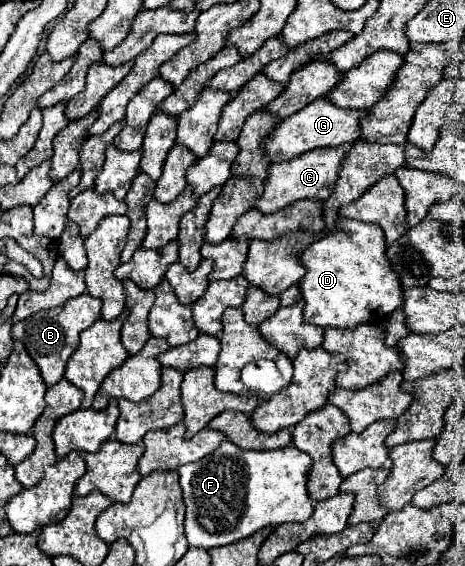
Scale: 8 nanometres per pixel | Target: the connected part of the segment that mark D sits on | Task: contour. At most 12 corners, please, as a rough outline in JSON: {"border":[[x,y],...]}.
{"border":[[339,219],[301,255],[305,321],[355,329],[403,307],[383,229]]}

